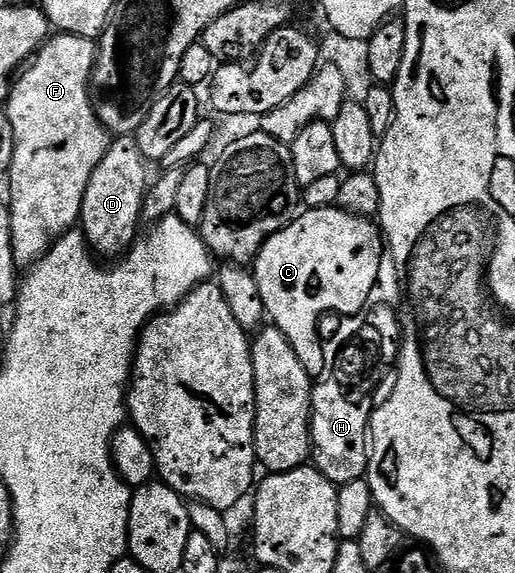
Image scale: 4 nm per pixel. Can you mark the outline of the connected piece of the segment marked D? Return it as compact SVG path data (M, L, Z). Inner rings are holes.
M132 135L117 136L110 143L107 154L103 154L103 162L95 166L95 174L91 174L91 182L87 182L87 194L83 194L79 228L98 257L120 258L138 239L137 227L143 224L141 211L151 183L151 175L145 167L145 156Z

